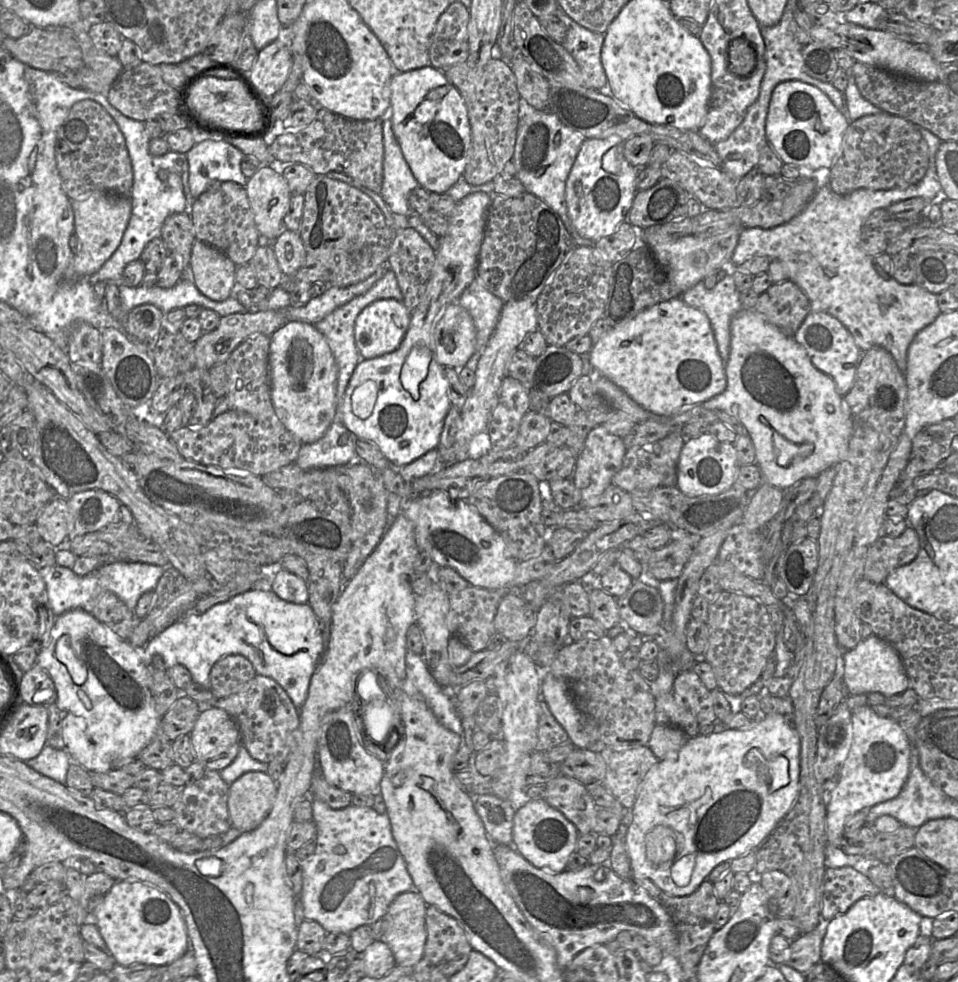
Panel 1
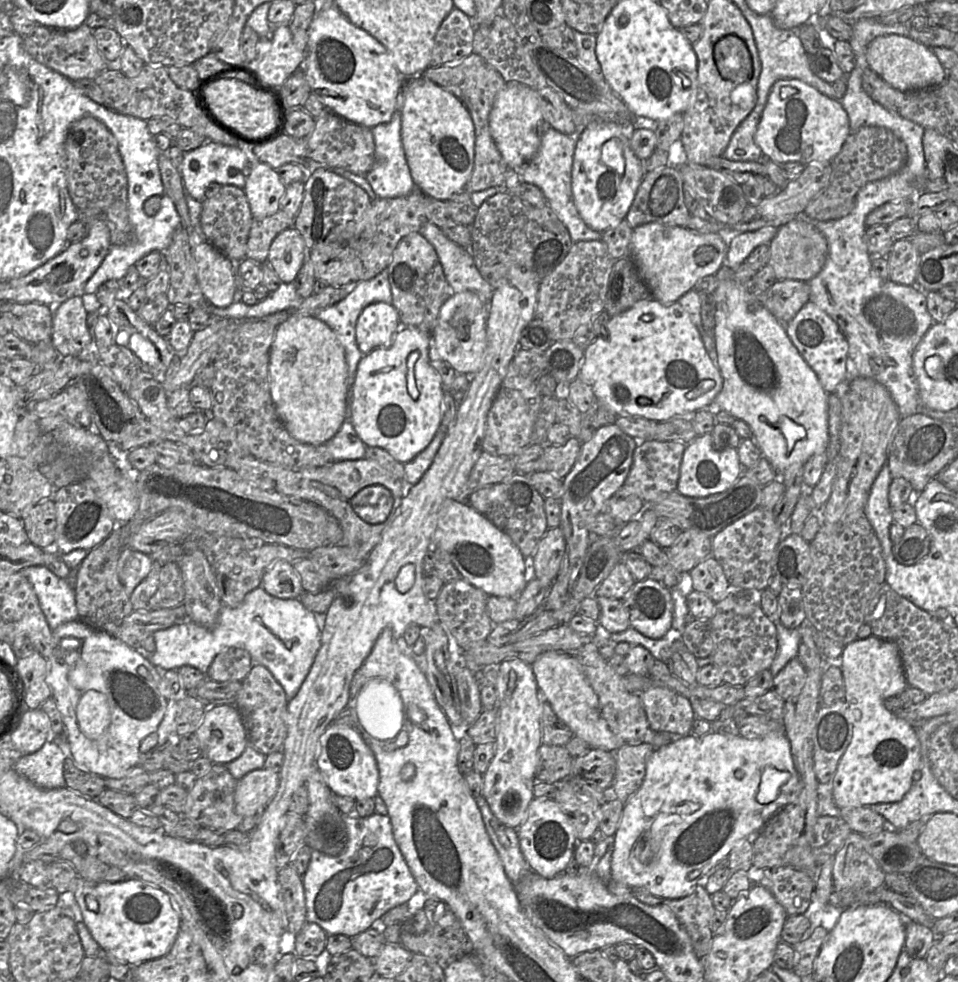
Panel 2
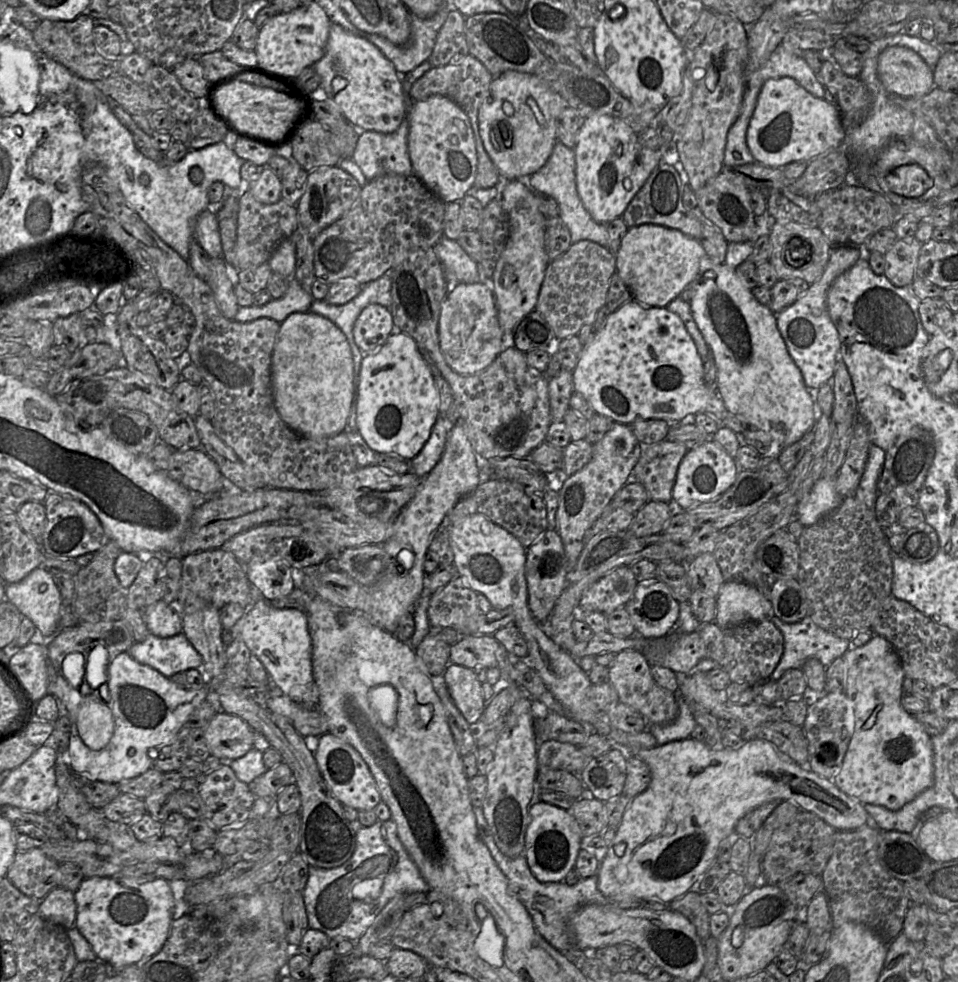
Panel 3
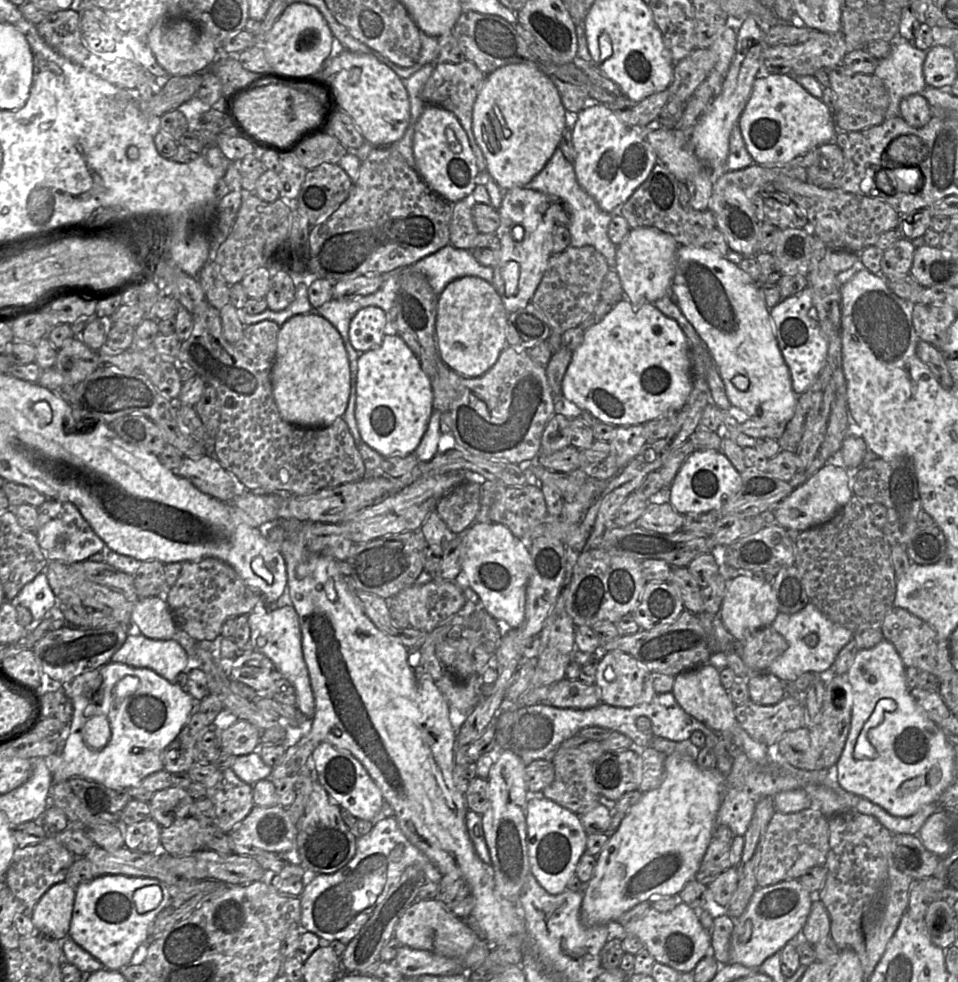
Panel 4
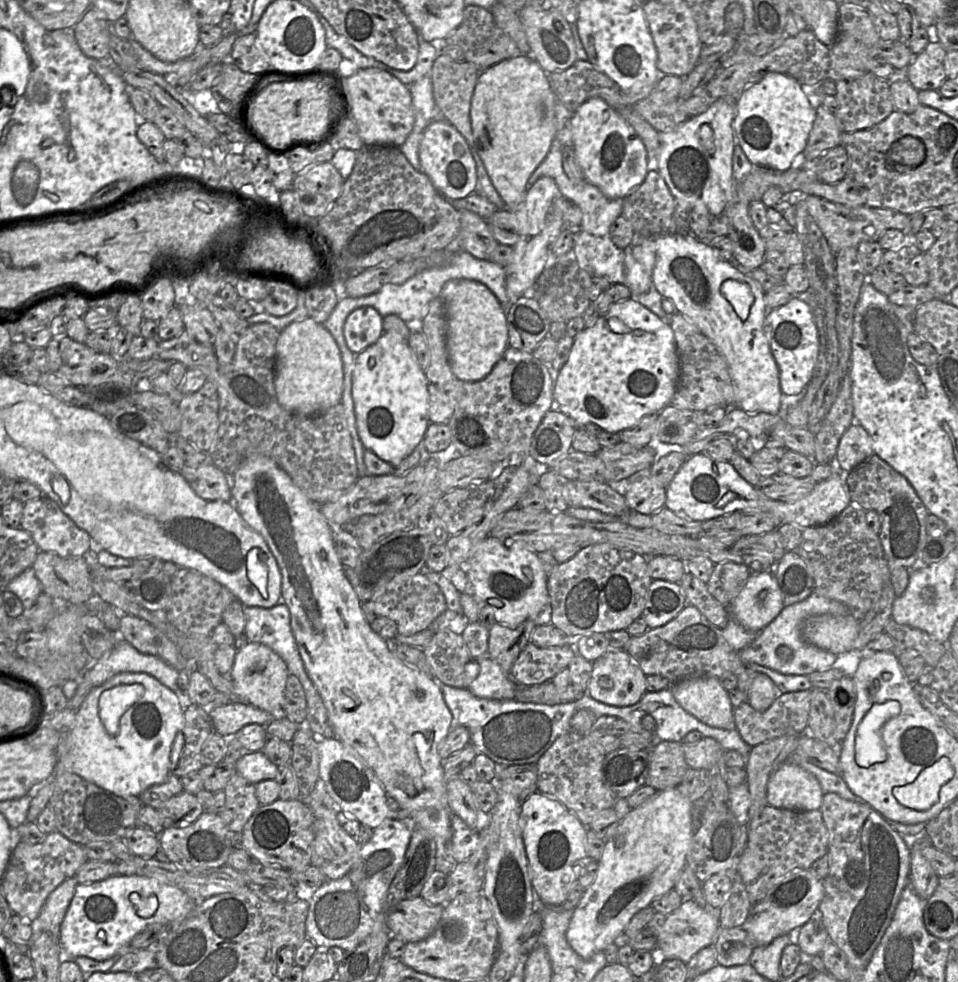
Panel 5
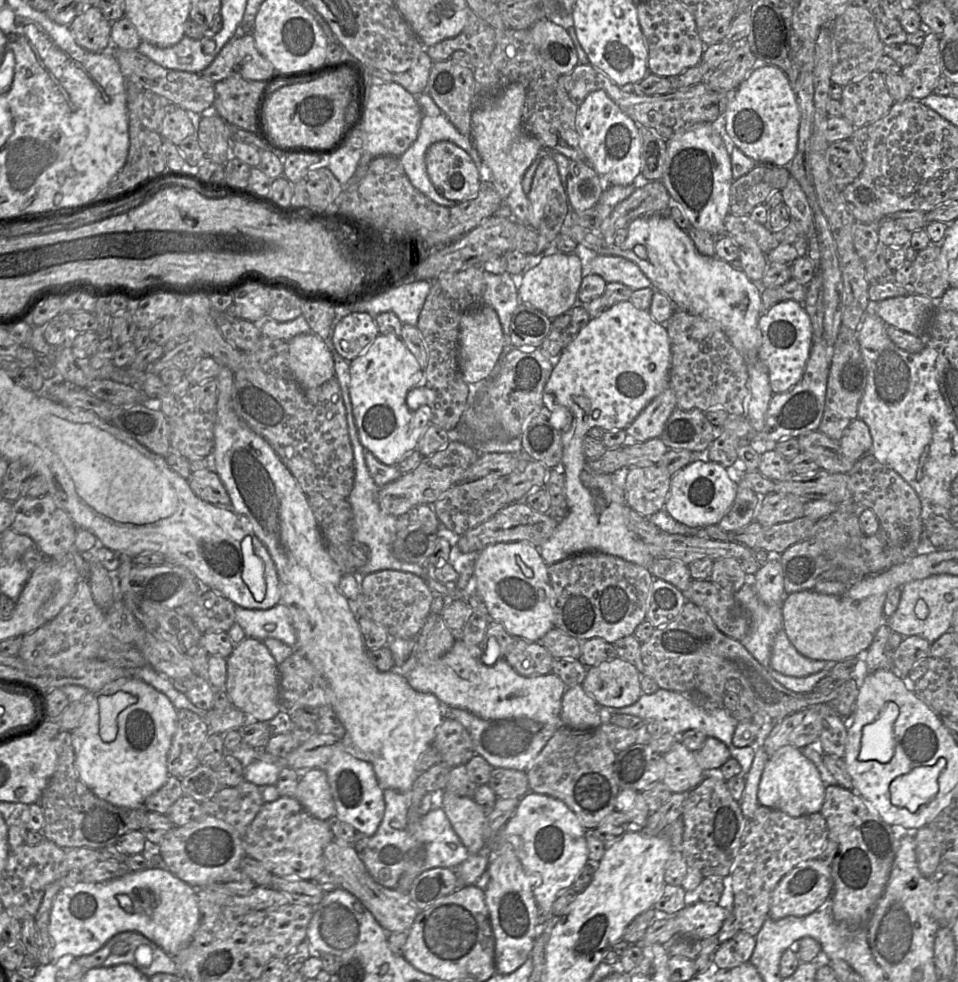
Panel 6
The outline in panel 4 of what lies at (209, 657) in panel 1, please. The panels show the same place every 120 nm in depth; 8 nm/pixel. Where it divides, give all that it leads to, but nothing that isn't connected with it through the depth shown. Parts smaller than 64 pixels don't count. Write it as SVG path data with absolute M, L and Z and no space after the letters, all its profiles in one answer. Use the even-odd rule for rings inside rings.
M262 600L247 615L250 627L249 647L269 658L282 677L295 688L296 708L308 720L315 714L315 699L311 688L308 669L303 658L302 633L299 617L292 605L285 605L269 610ZM130 629L127 639L121 648L113 654L111 661L123 663L135 668L151 669L170 682L190 666L190 658L177 640L153 640L135 630L130 631Z

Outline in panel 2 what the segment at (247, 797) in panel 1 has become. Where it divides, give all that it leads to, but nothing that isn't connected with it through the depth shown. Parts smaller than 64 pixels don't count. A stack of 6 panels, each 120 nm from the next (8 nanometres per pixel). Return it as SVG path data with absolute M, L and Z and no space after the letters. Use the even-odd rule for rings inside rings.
M269 769L253 770L237 781L234 794L235 811L240 816L249 817L262 814L275 796L280 783L280 775Z

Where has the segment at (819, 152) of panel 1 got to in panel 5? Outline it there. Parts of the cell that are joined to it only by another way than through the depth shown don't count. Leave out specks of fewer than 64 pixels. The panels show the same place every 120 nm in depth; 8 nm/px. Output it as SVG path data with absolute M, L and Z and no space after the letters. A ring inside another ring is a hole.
M768 72L763 78L749 85L735 102L733 130L746 157L755 166L770 167L775 170L788 170L794 158L802 153L807 145L812 130L816 109L811 105L803 87L794 78L778 72Z

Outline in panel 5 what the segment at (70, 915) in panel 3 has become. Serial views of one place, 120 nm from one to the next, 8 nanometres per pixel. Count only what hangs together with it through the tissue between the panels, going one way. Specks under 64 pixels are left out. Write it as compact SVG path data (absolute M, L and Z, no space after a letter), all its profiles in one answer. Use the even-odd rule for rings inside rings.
M75 877L64 880L46 899L39 917L31 922L32 942L40 933L48 932L59 940L59 928L74 896L78 882Z

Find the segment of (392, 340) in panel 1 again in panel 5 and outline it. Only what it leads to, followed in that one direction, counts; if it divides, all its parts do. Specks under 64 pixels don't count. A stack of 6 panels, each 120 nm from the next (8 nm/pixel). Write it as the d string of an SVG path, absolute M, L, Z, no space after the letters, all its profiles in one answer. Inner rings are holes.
M371 306L357 308L349 314L344 324L344 336L354 354L359 354L379 340L385 332L383 318Z

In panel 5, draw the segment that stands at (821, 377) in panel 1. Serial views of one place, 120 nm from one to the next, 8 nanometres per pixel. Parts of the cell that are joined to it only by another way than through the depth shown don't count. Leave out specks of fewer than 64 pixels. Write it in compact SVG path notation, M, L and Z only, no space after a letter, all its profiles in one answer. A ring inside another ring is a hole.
M664 235L654 237L652 283L661 296L670 299L678 313L694 323L718 348L725 358L734 386L736 407L746 413L777 414L782 392L779 370L764 333L766 305L764 291L756 280L735 269L710 245L693 235Z

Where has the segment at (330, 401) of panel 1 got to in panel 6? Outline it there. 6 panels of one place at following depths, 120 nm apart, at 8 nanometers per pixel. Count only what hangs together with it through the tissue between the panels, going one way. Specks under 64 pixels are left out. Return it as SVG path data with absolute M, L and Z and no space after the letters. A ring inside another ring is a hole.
M313 332L289 341L289 366L304 388L317 388L335 377L333 355L325 341Z

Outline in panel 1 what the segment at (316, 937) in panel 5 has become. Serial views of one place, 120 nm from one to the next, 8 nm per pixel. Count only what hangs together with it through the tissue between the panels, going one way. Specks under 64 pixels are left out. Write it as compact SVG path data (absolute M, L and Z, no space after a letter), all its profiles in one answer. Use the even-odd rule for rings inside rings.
M314 797L312 800L313 822L316 826L316 837L314 839L316 848L314 854L303 862L302 869L302 893L301 902L303 904L303 914L306 920L317 921L327 933L346 933L350 934L354 929L361 925L372 925L380 918L382 919L390 904L401 893L416 891L414 882L407 870L406 863L401 855L398 846L392 836L391 823L387 814L378 814L372 807L356 807L353 804L344 809L332 809L323 801Z

